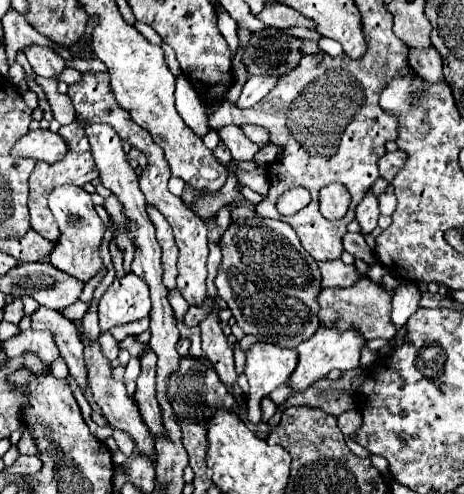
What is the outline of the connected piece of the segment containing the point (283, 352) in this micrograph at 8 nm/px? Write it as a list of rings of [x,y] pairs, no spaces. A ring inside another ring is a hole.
[[[256,342],[246,352],[244,374],[250,384],[248,418],[252,424],[260,424],[260,400],[274,388],[286,384],[298,364],[298,354],[278,344]]]

